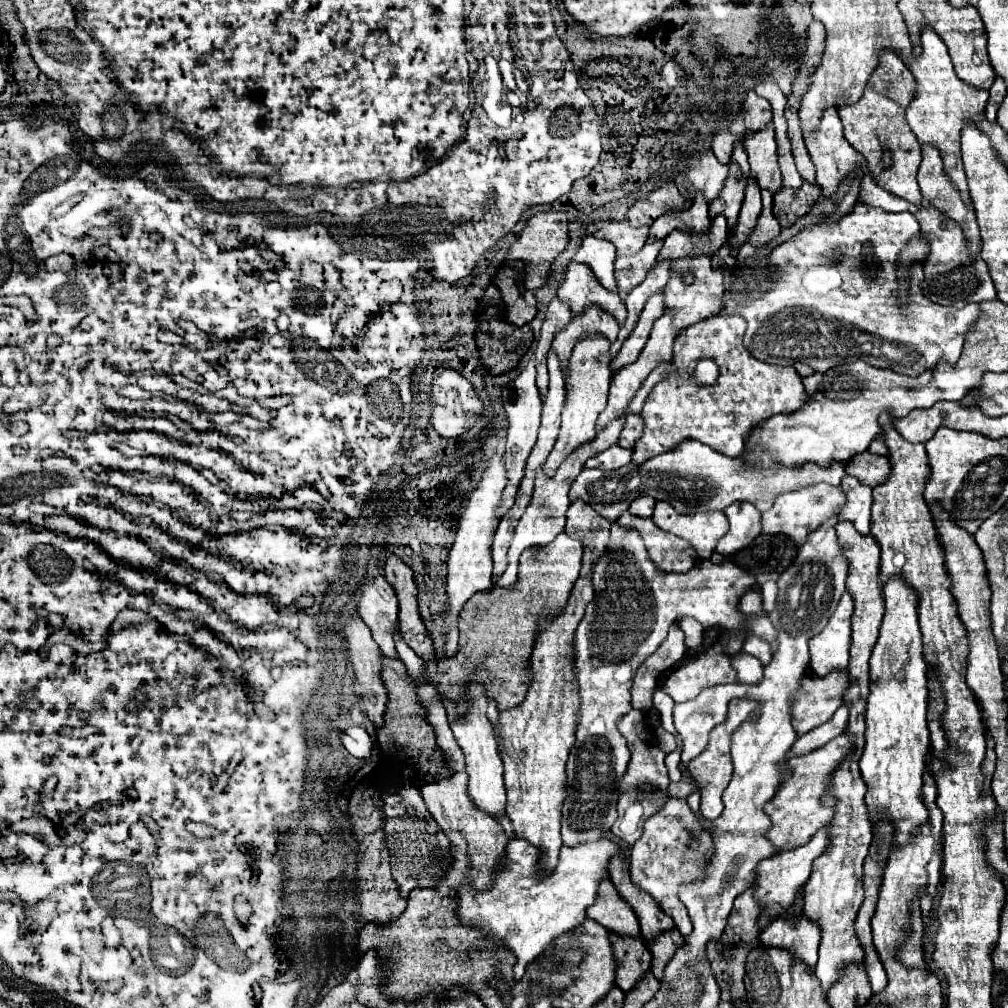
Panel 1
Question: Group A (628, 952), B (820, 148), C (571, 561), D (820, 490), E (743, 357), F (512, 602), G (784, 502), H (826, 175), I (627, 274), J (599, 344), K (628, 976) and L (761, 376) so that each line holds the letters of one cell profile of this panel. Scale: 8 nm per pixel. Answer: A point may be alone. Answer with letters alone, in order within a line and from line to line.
A K
B H
C F
D G
E L
I
J

